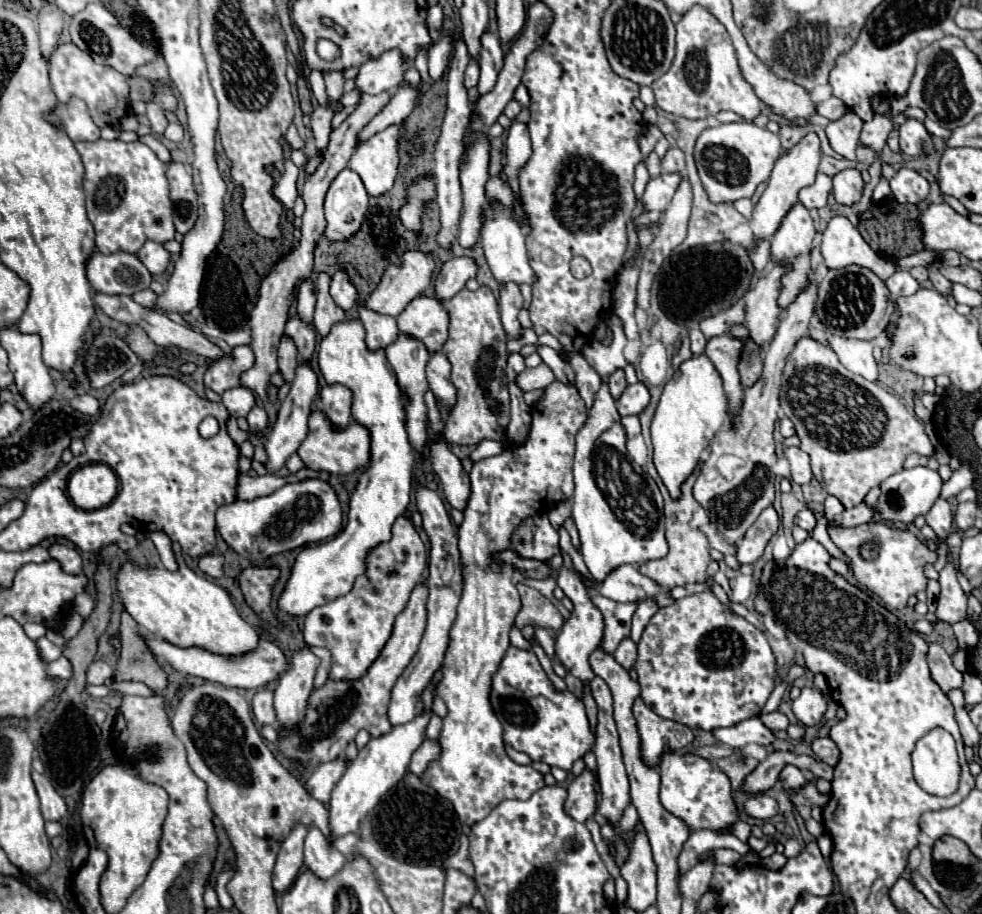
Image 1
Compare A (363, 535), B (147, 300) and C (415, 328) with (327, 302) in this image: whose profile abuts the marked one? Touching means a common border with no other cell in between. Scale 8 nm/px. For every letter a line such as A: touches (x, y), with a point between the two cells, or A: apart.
A: touches (333, 325)
B: apart
C: apart

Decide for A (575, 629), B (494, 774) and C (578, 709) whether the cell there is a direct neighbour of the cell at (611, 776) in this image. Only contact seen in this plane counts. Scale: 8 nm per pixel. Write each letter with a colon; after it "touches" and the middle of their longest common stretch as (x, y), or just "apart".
A: touches (594, 701)
B: apart
C: touches (595, 740)

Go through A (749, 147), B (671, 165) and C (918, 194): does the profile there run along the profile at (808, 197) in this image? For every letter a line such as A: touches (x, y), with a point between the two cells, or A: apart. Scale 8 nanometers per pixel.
A: apart
B: apart
C: apart

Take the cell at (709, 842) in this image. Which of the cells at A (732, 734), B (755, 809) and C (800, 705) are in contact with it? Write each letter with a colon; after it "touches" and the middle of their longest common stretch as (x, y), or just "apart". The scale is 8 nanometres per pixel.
A: apart
B: apart
C: apart

